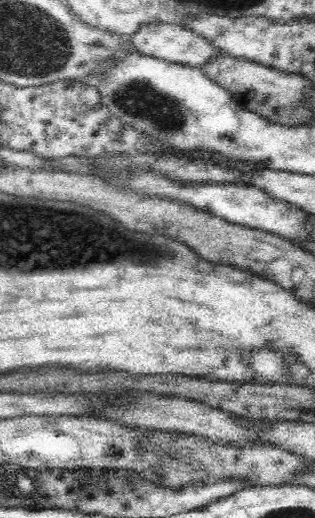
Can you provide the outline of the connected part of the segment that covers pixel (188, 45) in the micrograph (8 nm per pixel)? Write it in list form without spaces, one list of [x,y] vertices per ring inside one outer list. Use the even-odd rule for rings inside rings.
[[[147,24],[142,26],[137,34],[131,35],[131,41],[143,55],[191,68],[199,67],[201,69],[207,62],[213,62],[213,60],[226,56],[225,52],[219,50],[209,39],[195,33],[187,26],[177,24]]]

